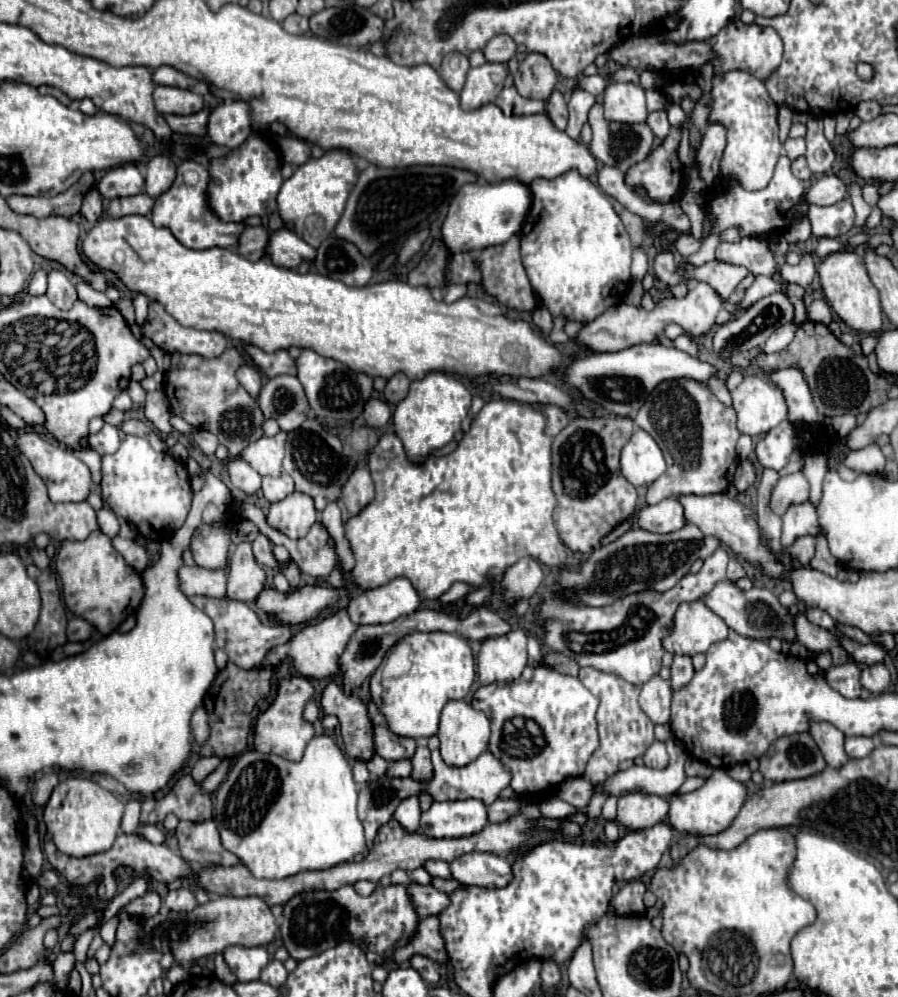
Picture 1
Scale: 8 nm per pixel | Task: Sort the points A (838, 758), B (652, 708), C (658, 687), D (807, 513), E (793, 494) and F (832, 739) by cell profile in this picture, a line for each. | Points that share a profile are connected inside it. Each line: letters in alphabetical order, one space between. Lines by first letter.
A F
B C
D
E

